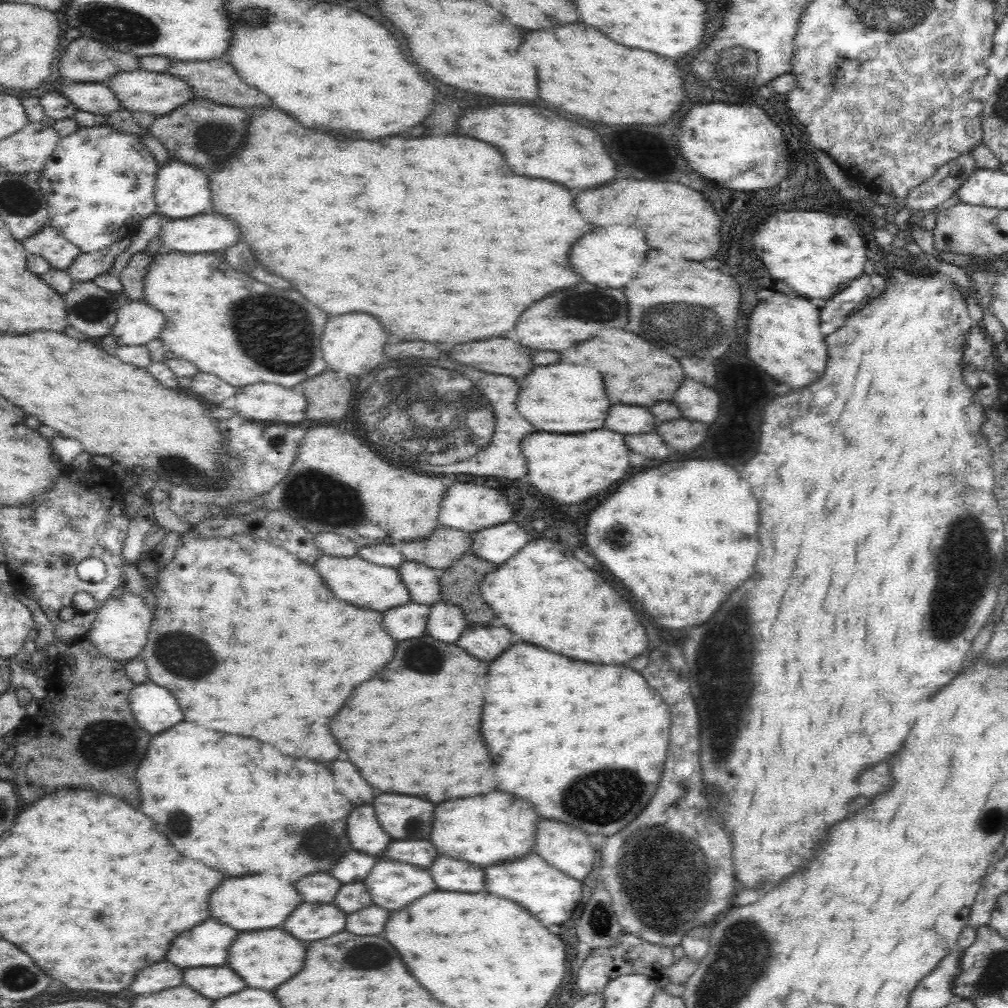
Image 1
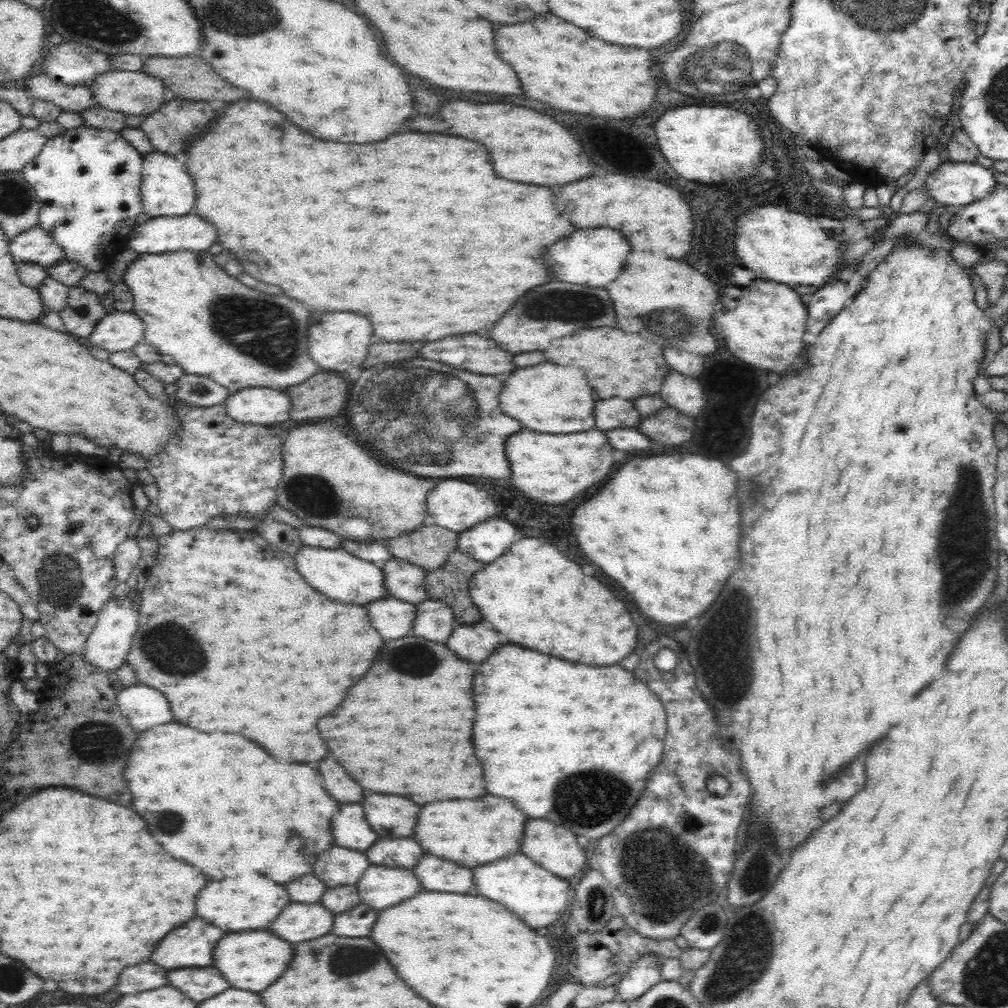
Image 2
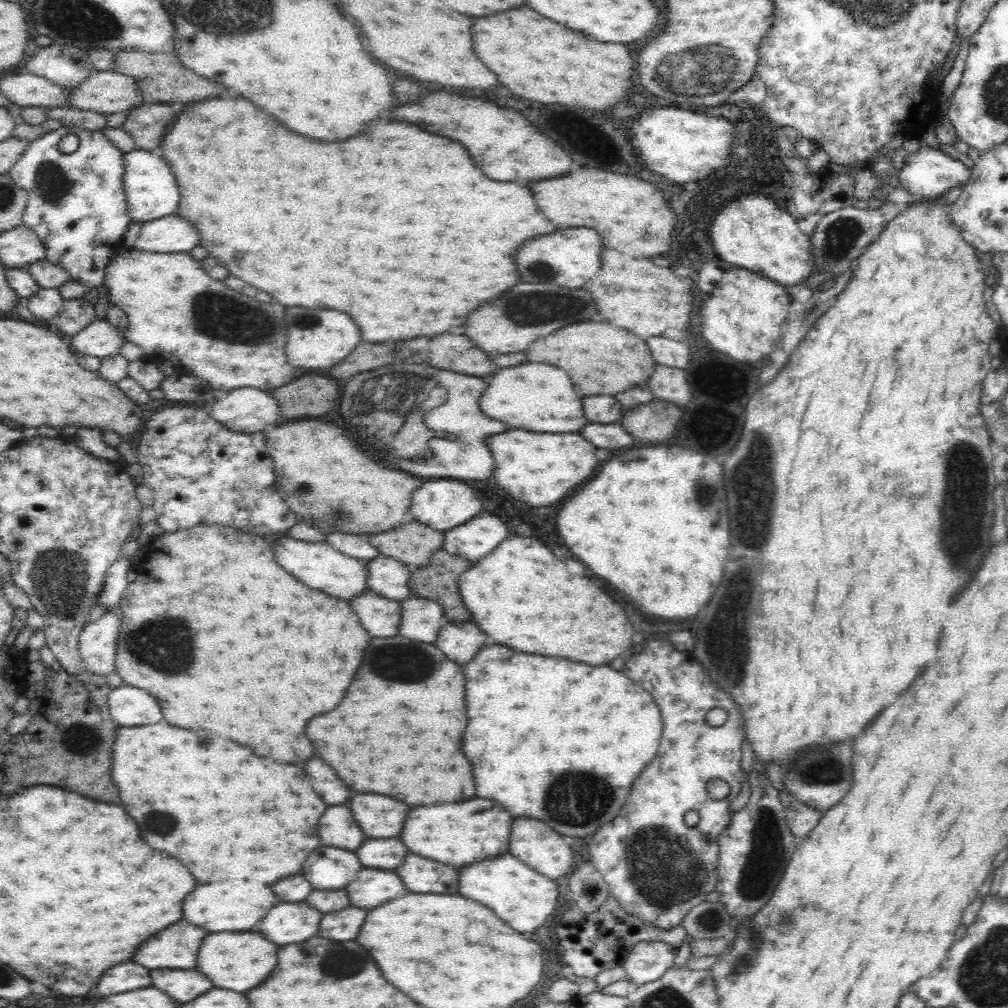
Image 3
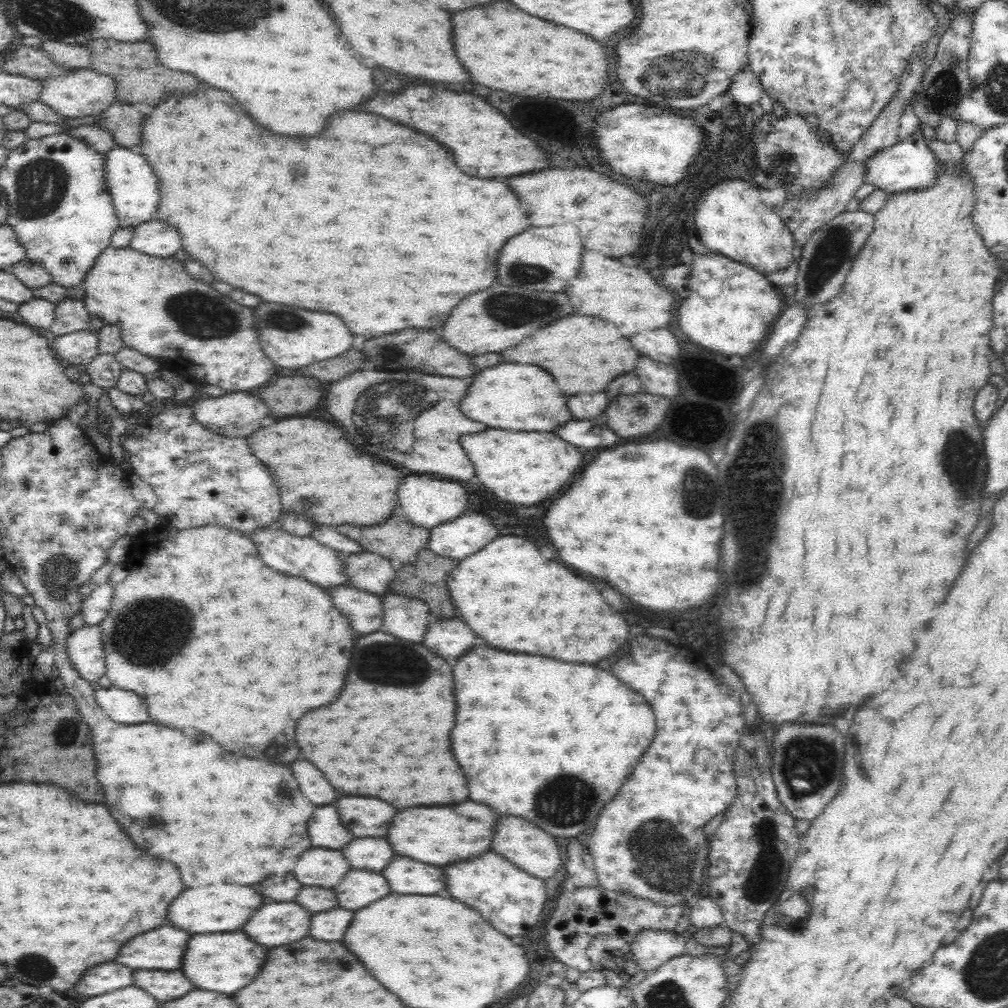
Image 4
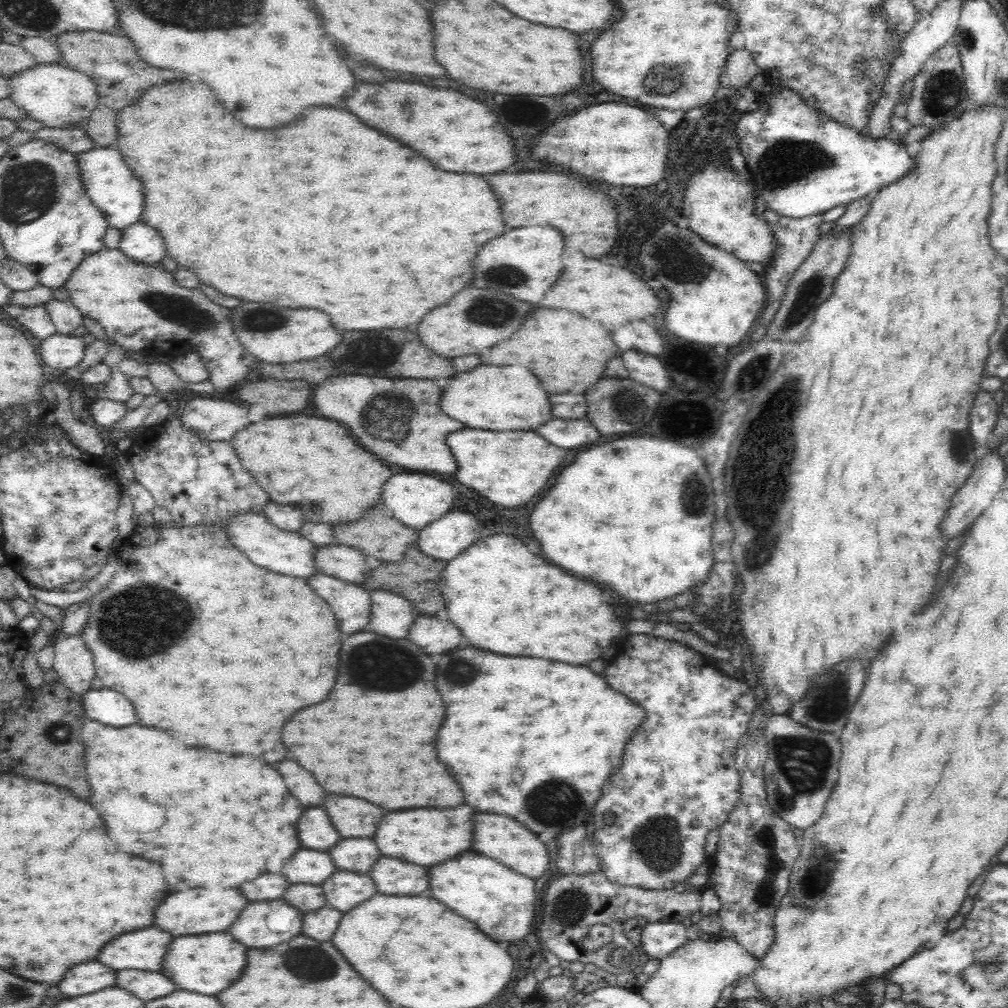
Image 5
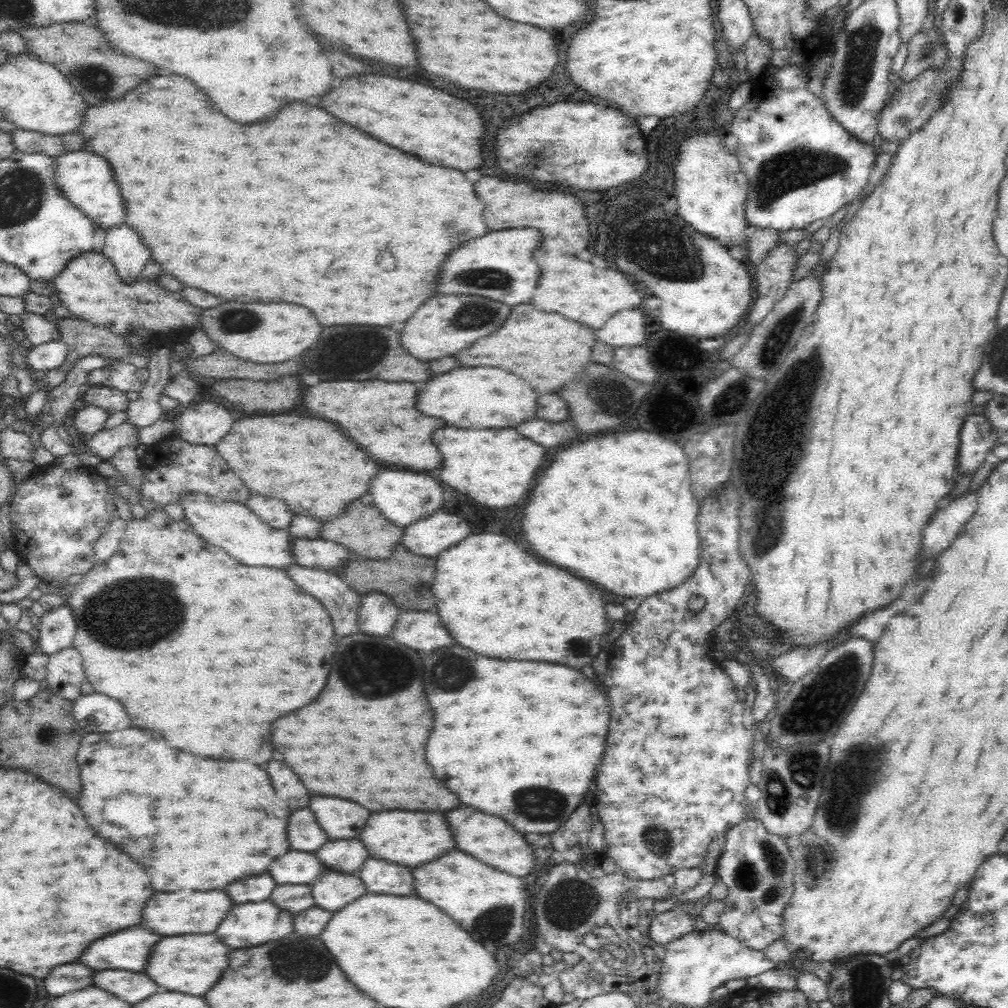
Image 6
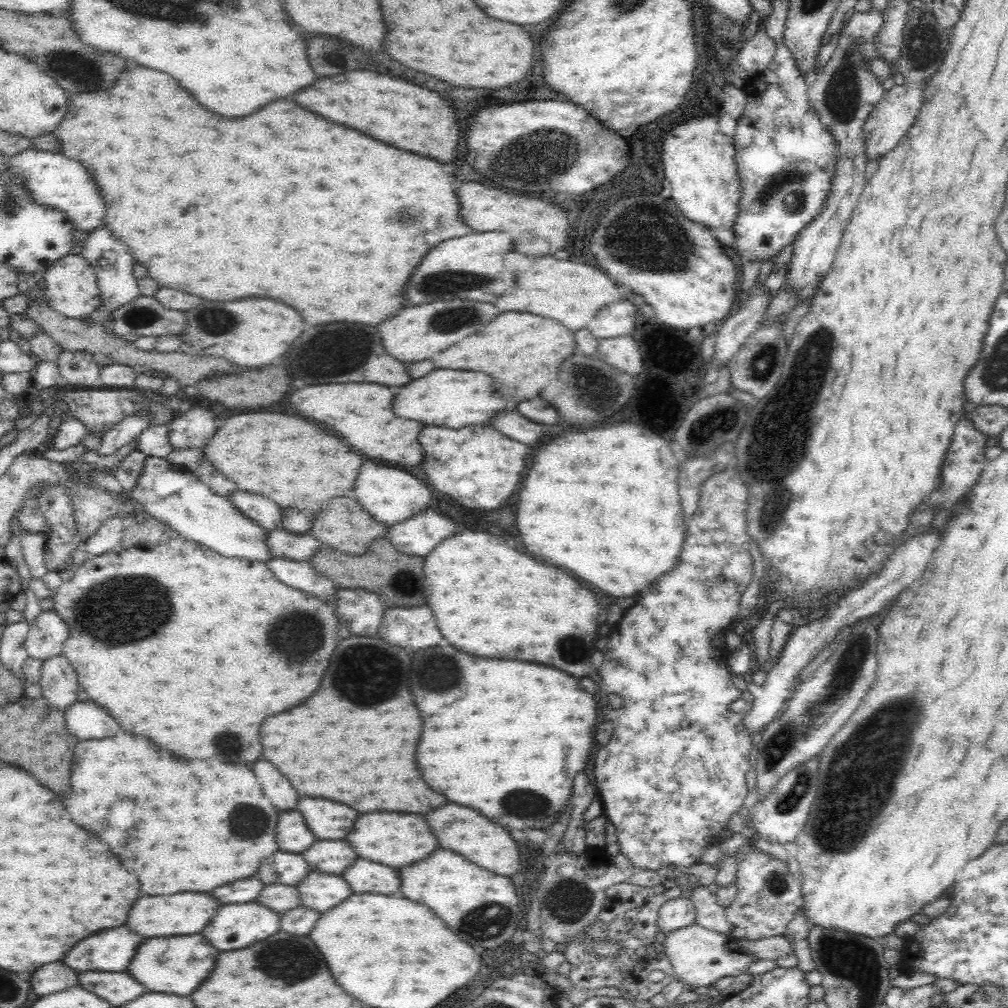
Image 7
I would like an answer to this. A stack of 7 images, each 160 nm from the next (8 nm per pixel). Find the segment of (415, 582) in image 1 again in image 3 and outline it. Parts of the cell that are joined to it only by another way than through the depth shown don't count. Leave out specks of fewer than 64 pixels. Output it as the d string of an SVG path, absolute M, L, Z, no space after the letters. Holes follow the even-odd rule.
M378 554L365 564L368 591L399 602L412 595L408 582L412 573L408 571L405 563Z

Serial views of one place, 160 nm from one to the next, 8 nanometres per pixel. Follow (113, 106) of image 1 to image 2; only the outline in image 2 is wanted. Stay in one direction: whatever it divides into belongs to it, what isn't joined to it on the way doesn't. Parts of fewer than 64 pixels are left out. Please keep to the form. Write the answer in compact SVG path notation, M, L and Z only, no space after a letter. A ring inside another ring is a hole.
M44 74L29 76L24 83L24 90L34 100L52 103L60 110L80 113L86 108L94 107L96 101L87 86L65 85L48 78Z

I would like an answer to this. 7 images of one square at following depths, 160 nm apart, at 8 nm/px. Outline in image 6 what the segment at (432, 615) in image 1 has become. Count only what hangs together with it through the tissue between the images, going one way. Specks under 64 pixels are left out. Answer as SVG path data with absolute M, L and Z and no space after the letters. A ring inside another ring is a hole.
M374 592L361 596L356 614L357 632L388 636L400 610L384 593Z

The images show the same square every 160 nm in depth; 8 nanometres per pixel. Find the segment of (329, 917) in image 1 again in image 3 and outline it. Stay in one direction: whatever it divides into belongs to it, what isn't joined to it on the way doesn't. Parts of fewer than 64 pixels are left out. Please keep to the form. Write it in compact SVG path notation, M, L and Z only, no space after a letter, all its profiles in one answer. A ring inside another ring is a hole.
M305 900L298 904L284 902L280 906L274 906L262 918L258 932L278 946L302 942L316 934L322 915L313 906L308 906Z

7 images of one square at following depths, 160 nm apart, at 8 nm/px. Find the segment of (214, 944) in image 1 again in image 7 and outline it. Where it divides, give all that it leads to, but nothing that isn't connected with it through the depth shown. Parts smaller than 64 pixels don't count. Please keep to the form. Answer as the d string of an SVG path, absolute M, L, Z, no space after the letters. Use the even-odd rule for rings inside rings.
M126 926L100 930L94 936L80 940L64 956L64 964L72 970L96 970L96 972L124 972L134 950L142 944L138 934Z

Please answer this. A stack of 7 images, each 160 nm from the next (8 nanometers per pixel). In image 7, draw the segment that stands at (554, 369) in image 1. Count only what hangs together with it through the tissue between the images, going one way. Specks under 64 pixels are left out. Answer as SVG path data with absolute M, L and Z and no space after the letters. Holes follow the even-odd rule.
M434 370L424 378L408 382L394 396L392 413L406 420L418 420L424 424L462 428L470 424L486 424L500 410L514 410L516 402L506 402L494 392L494 380L486 374L462 372L462 370Z

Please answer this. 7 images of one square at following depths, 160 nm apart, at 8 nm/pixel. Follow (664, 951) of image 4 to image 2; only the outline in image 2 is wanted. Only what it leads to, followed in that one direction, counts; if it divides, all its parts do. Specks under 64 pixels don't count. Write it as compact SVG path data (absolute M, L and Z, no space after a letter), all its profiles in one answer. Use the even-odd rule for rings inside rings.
M647 953L638 958L631 968L621 976L617 988L619 1000L630 1002L642 997L646 990L658 984L661 980L663 960L652 953Z

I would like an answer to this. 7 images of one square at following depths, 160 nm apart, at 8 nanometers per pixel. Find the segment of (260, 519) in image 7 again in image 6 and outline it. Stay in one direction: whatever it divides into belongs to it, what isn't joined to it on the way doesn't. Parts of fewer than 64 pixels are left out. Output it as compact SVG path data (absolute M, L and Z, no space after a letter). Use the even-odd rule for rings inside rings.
M251 493L244 505L260 517L265 524L278 530L288 529L292 512L286 510L286 504L282 500L274 500L274 498L262 498Z

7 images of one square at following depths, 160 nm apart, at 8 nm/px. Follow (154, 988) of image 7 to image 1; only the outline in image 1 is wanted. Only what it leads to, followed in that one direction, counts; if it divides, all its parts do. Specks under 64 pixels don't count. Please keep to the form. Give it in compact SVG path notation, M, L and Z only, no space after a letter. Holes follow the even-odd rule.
M282 928L254 930L238 934L228 950L228 966L246 982L248 988L274 990L286 978L294 976L304 962L304 944L286 934Z

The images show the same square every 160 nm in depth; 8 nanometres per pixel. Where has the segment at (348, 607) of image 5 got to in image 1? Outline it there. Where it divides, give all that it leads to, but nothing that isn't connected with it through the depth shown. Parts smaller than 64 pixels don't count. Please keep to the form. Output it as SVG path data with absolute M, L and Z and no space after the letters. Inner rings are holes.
M406 603L382 612L382 624L390 637L398 640L418 638L426 632L426 616L430 607L418 603Z

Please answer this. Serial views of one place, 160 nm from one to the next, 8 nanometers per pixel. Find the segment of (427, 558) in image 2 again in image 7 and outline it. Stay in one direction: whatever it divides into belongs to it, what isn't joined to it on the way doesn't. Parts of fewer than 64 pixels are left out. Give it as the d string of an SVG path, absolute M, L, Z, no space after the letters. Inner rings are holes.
M332 498L320 512L311 517L312 527L309 533L319 542L346 542L346 546L332 546L334 549L341 550L347 554L363 554L365 548L358 548L354 546L354 540L362 540L366 542L368 538L374 540L376 538L384 538L384 542L388 542L386 539L386 532L389 528L386 525L382 525L380 522L374 520L368 513L362 510L360 503L356 499L349 498Z

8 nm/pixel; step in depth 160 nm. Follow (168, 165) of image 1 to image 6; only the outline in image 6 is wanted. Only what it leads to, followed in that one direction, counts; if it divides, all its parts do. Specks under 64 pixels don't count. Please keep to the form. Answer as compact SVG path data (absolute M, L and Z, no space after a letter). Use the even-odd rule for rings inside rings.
M70 151L52 157L52 161L54 161L54 172L52 172L54 188L58 187L58 191L74 207L80 209L84 216L90 218L96 226L102 229L124 223L126 210L122 206L122 198L120 198L116 181L112 178L112 170L104 158L90 154L90 152Z

